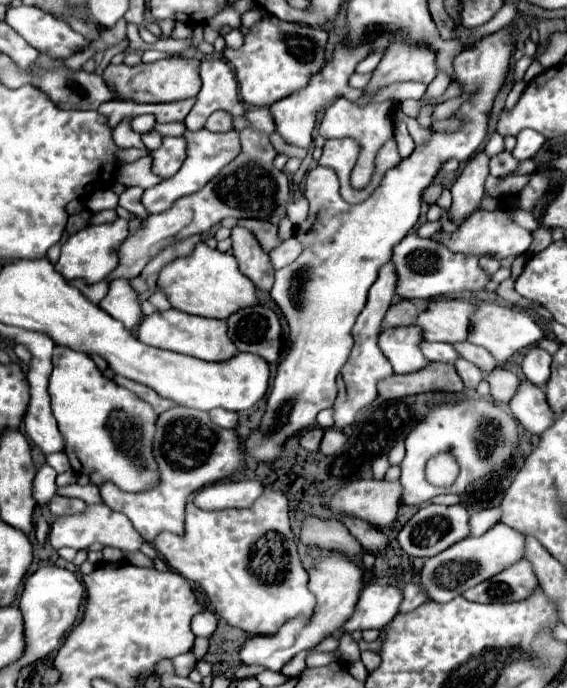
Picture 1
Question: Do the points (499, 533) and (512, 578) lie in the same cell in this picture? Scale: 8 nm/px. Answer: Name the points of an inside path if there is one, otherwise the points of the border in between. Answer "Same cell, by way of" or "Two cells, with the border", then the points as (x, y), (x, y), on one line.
Two cells, with the border (462, 595), (466, 590), (496, 577), (496, 574), (500, 574), (500, 572), (507, 570), (510, 566), (515, 565), (516, 562), (524, 559)

